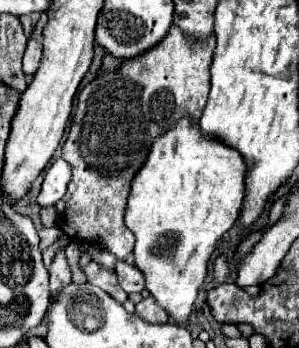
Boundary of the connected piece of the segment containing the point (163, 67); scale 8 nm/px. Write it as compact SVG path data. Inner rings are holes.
M173 25L169 29L165 41L139 55L137 59L129 59L123 67L109 75L95 77L83 91L79 93L79 105L75 117L71 121L69 137L61 149L61 157L71 165L73 177L69 181L67 193L61 201L57 201L57 227L75 241L93 241L113 253L119 261L125 261L135 245L133 233L125 227L125 209L131 193L131 181L137 171L147 161L153 141L175 127L181 119L189 119L191 123L199 123L201 113L209 95L209 65L213 57L213 35L201 43L189 41L181 35L181 29Z

